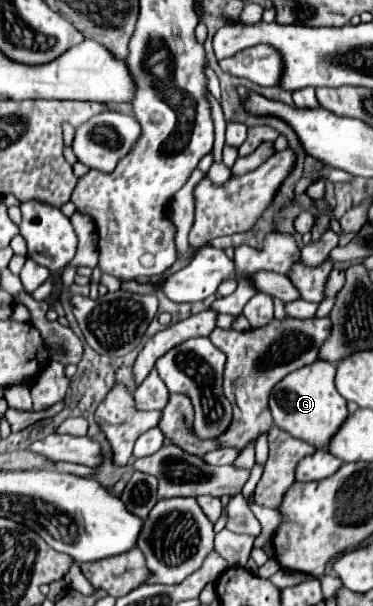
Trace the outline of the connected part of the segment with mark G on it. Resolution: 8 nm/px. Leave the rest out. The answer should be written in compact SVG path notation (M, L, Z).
M317 359L311 365L305 365L287 377L283 377L269 395L269 409L273 415L273 423L283 431L291 433L297 439L303 439L317 449L325 449L329 439L335 435L337 427L347 419L347 401L335 391L335 365Z

